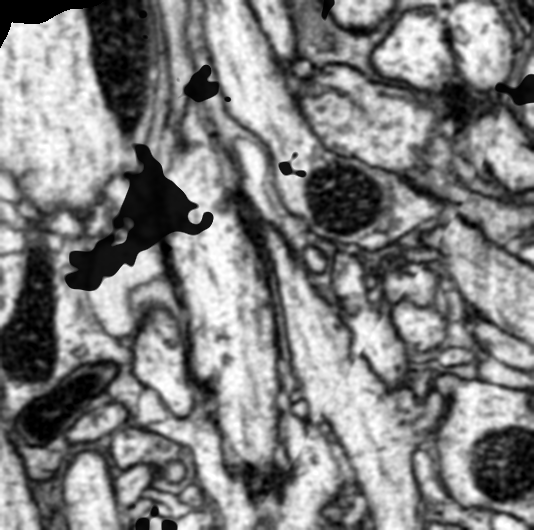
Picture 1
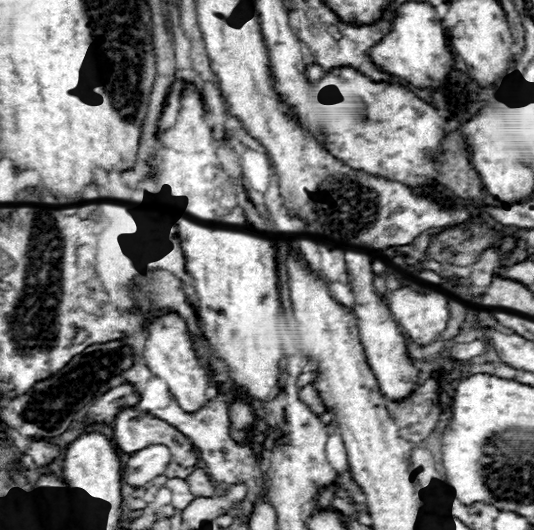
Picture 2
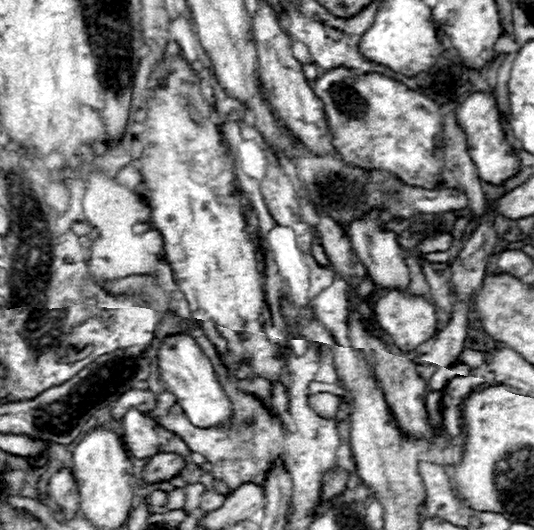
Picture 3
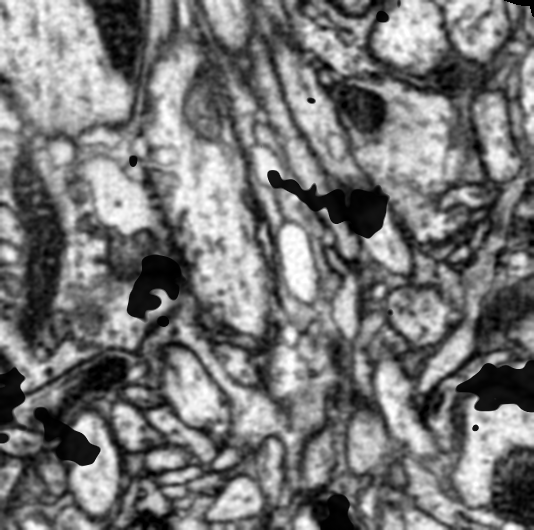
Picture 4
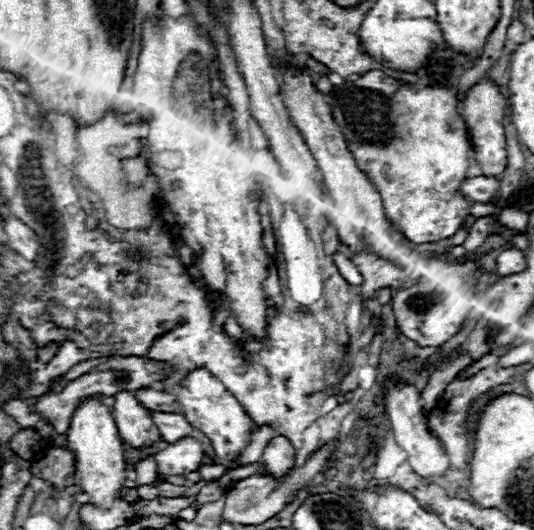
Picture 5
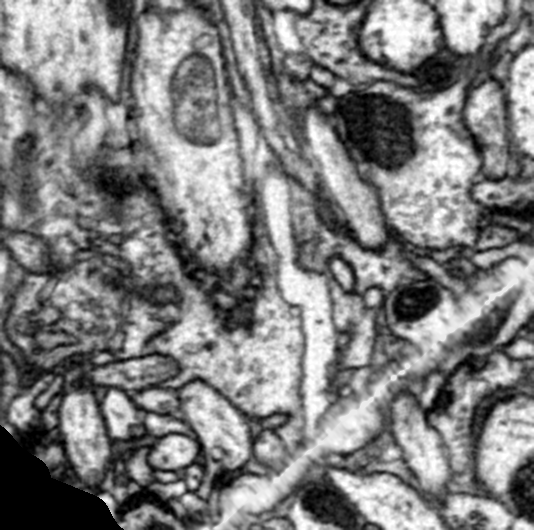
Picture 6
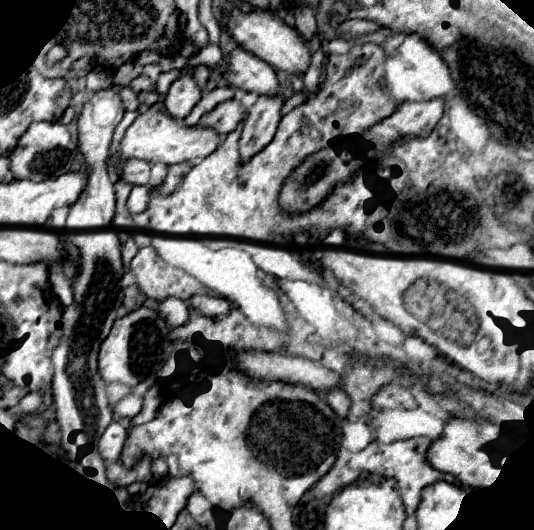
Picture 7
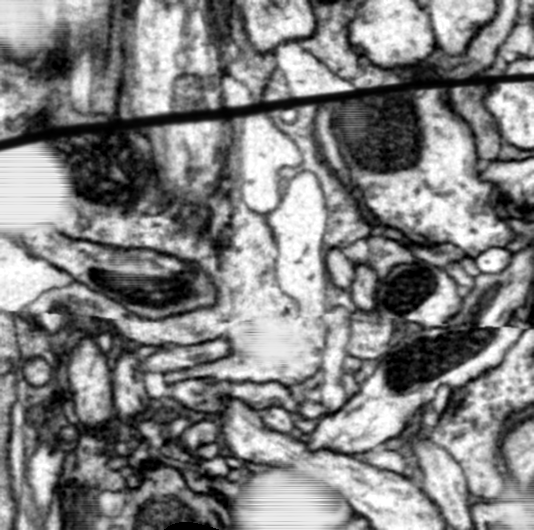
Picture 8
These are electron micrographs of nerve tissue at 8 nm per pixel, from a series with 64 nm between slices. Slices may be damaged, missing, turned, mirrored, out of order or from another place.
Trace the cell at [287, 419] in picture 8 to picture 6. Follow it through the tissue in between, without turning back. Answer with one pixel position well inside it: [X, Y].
[269, 449]

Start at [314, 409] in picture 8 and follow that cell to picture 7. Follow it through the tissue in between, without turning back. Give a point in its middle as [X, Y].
[138, 197]

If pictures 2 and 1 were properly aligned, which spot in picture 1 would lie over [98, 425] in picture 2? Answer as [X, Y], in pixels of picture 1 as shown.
[94, 437]

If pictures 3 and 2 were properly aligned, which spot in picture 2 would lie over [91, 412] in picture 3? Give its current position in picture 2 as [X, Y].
[82, 404]

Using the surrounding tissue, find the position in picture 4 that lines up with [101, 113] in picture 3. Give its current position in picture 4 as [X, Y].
[112, 114]

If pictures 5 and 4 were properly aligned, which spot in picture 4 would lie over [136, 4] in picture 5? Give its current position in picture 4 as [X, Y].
[142, 7]

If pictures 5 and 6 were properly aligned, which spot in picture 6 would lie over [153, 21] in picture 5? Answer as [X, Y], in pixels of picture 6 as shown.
[155, 27]

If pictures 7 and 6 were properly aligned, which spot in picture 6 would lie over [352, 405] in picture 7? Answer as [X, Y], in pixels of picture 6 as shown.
[322, 108]

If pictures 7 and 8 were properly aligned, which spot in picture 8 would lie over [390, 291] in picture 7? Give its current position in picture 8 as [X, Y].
[204, 132]

